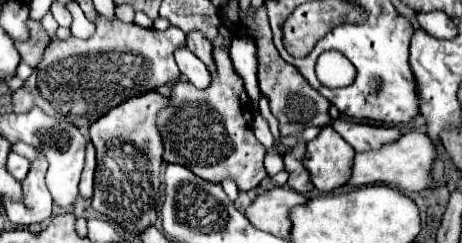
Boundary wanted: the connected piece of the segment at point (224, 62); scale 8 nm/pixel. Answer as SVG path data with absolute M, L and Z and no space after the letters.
M216 47L212 51L212 57L214 57L216 71L212 73L210 85L206 89L198 89L190 81L180 79L172 85L172 91L168 95L168 105L158 111L156 127L158 127L158 133L160 133L162 143L164 143L162 159L164 159L164 163L184 165L194 175L198 175L206 181L220 183L224 177L230 177L236 181L240 191L250 191L250 189L256 189L262 183L262 179L268 177L268 173L264 169L266 147L254 137L254 131L252 131L254 105L246 97L246 91L242 89L242 79L234 73L228 51L224 47Z

